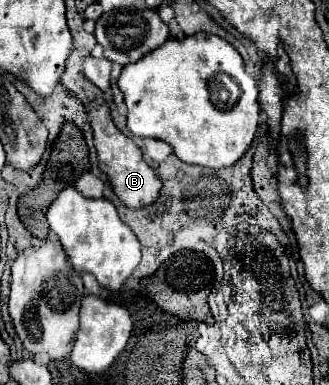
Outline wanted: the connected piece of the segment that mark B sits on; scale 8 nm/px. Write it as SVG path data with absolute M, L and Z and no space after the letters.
M95 102L89 104L89 124L91 124L93 136L95 136L99 168L101 168L101 172L105 172L109 176L111 188L117 194L117 198L127 208L143 208L143 206L153 204L161 192L161 180L157 178L155 170L143 160L139 146L117 130L117 126L111 120L109 106L105 102L103 104L95 104Z

